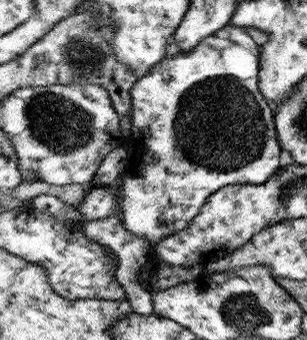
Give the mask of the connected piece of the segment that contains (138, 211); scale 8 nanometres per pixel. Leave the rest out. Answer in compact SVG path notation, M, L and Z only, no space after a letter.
M229 25L220 29L215 35L208 37L198 47L188 52L181 52L172 59L164 59L161 64L155 66L148 75L142 75L141 80L132 90L133 97L133 135L138 139L138 145L132 159L130 159L128 169L122 175L125 182L121 185L121 192L117 192L112 185L94 186L81 202L81 210L87 222L98 219L108 219L123 210L123 221L125 226L136 235L149 239L152 243L158 244L166 240L174 232L179 232L187 227L190 221L199 215L199 211L206 205L212 195L227 185L234 184L254 184L258 185L267 182L282 167L282 147L278 139L278 128L275 125L275 112L272 105L263 96L262 90L258 86L260 57L263 47L254 43L252 37L248 35L245 28Z

